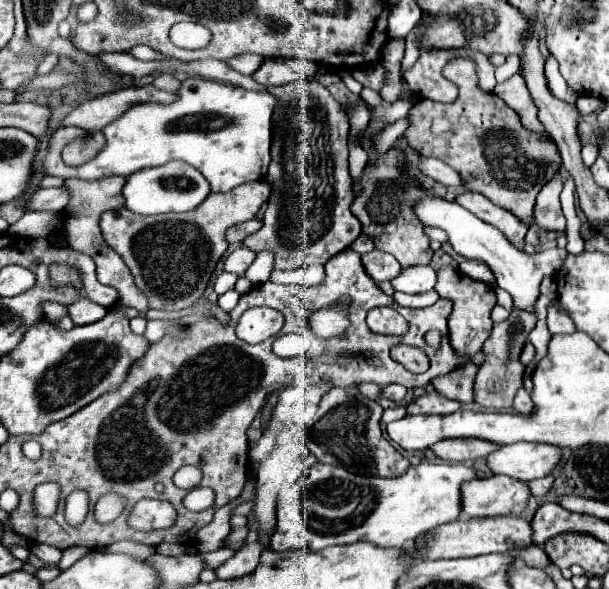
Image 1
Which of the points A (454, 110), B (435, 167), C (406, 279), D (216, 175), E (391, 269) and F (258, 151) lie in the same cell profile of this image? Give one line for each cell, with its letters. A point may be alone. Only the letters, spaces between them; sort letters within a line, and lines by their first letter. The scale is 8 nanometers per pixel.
A
B
C
D F
E

